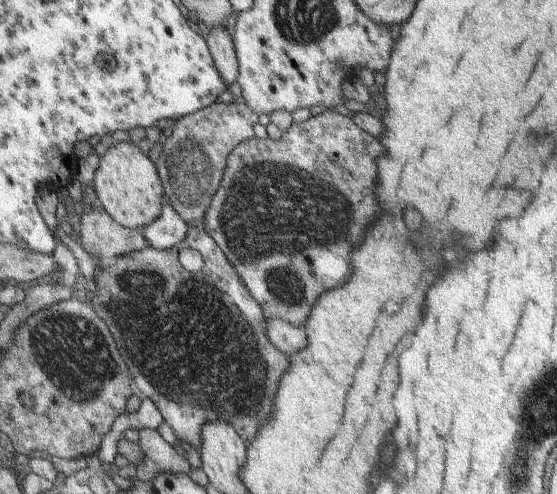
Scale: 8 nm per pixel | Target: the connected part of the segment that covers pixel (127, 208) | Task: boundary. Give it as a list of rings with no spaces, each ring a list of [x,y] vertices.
[[[131,142],[113,144],[101,157],[92,184],[97,190],[101,206],[123,227],[143,230],[162,214],[166,191],[162,190],[163,183],[155,162]]]

